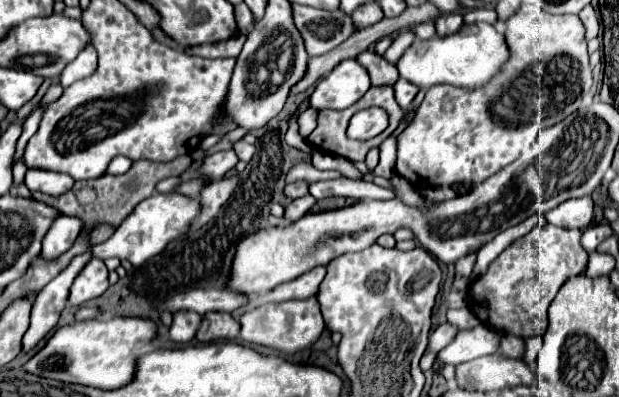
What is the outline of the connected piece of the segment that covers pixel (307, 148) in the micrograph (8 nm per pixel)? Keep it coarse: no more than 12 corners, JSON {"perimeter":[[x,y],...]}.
{"perimeter":[[297,115],[289,117],[287,143],[299,151],[311,153],[311,145],[299,135]]}

